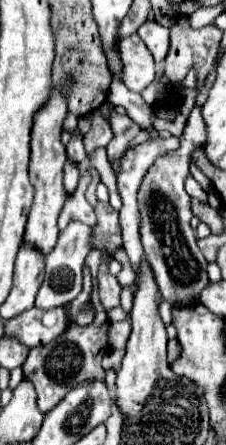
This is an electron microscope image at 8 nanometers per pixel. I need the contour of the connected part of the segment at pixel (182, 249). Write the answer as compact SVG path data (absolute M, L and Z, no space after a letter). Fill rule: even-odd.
M193 106L185 132L181 136L181 148L167 152L155 160L139 188L141 208L141 240L147 262L153 268L161 300L171 306L187 306L199 302L199 292L209 284L207 260L203 258L195 230L191 228L191 196L185 192L185 178L189 176L189 156L195 146L207 140L207 128L203 124L201 106Z

